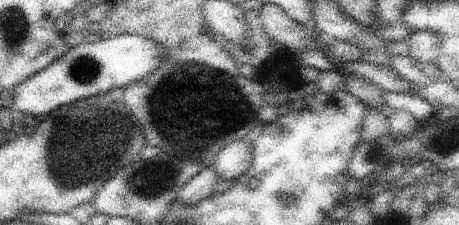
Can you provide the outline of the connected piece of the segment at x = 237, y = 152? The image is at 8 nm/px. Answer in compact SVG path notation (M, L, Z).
M245 139L233 141L229 146L225 146L215 161L219 178L221 180L237 180L243 176L252 165L253 147L254 143Z

